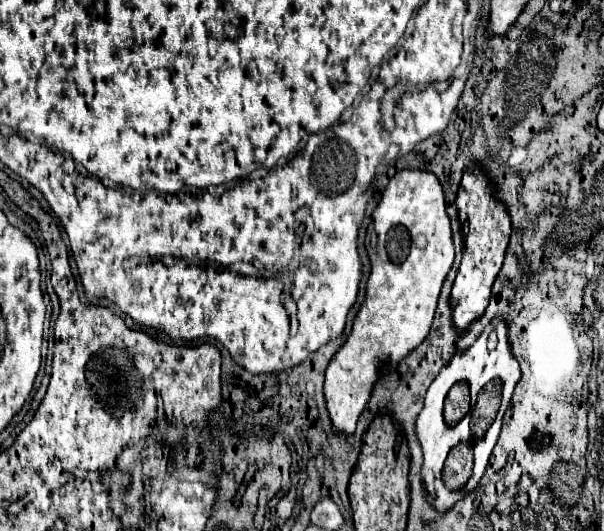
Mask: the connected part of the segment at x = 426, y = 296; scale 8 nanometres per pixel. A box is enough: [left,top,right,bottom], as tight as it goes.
[324,169,454,435]

